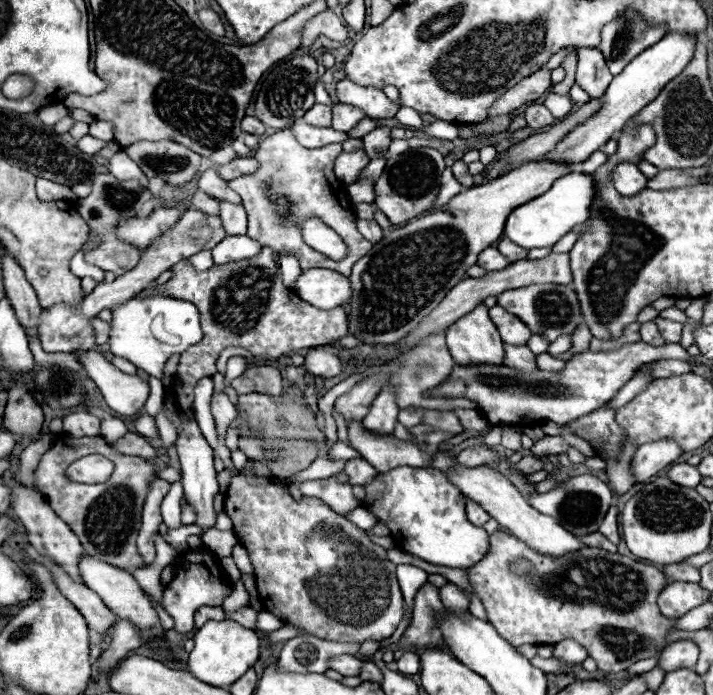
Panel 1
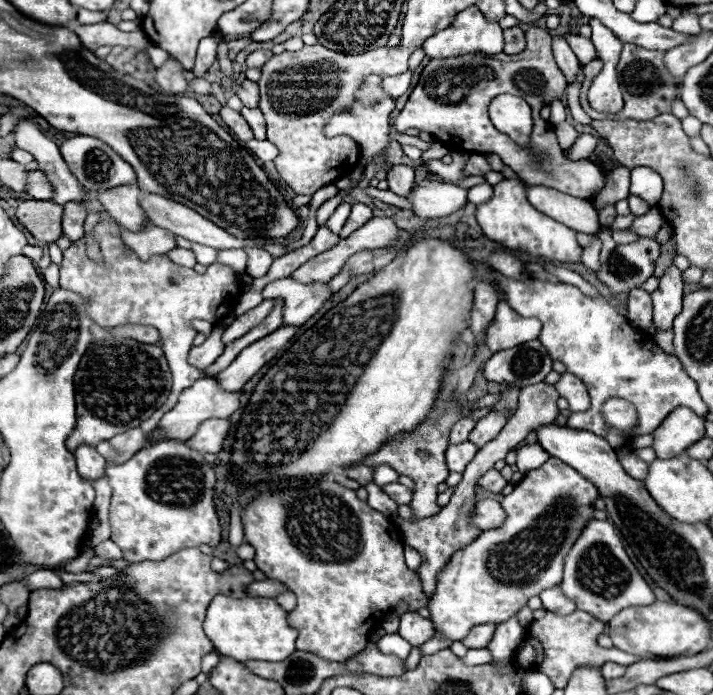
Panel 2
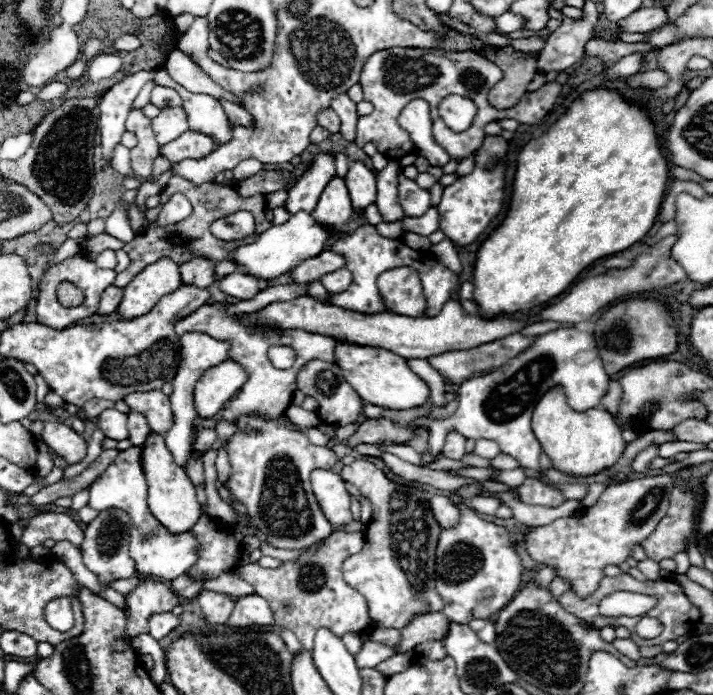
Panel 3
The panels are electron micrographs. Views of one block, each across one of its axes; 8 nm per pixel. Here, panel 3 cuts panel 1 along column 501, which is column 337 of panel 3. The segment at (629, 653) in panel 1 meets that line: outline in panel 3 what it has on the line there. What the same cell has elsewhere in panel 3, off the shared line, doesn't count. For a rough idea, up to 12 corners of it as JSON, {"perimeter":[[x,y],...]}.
{"perimeter":[[332,532],[280,568],[246,564],[238,576],[278,626],[312,650],[318,628],[362,632],[364,596],[342,560],[364,532]]}

